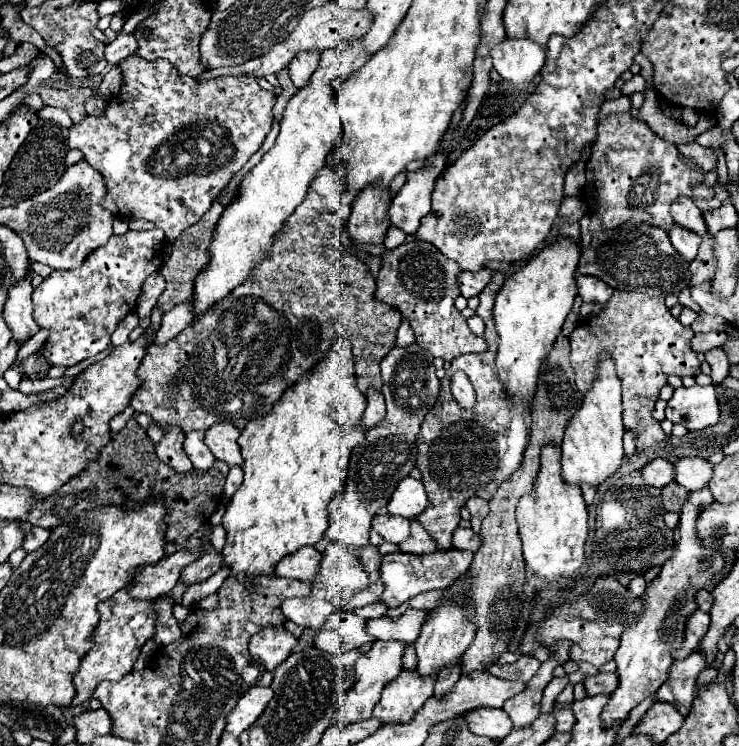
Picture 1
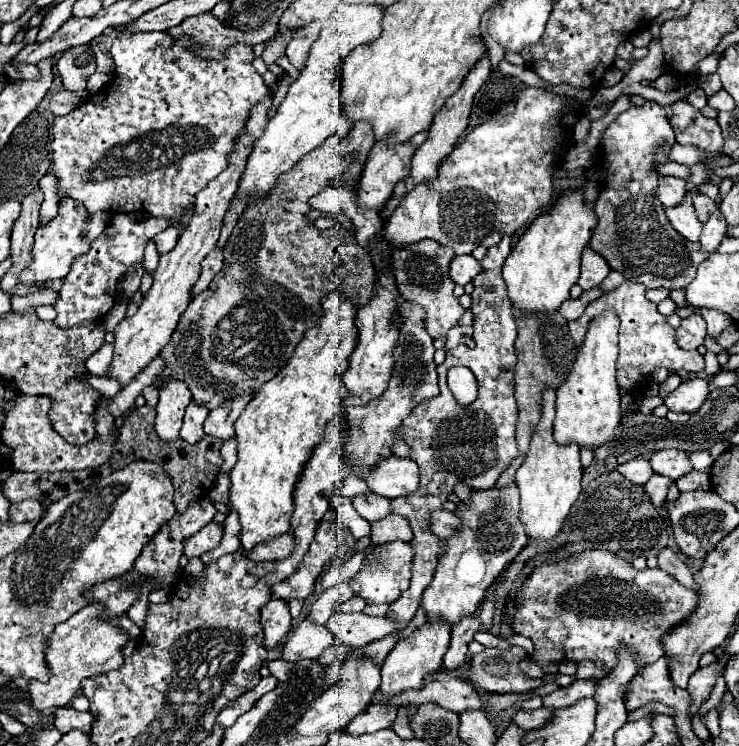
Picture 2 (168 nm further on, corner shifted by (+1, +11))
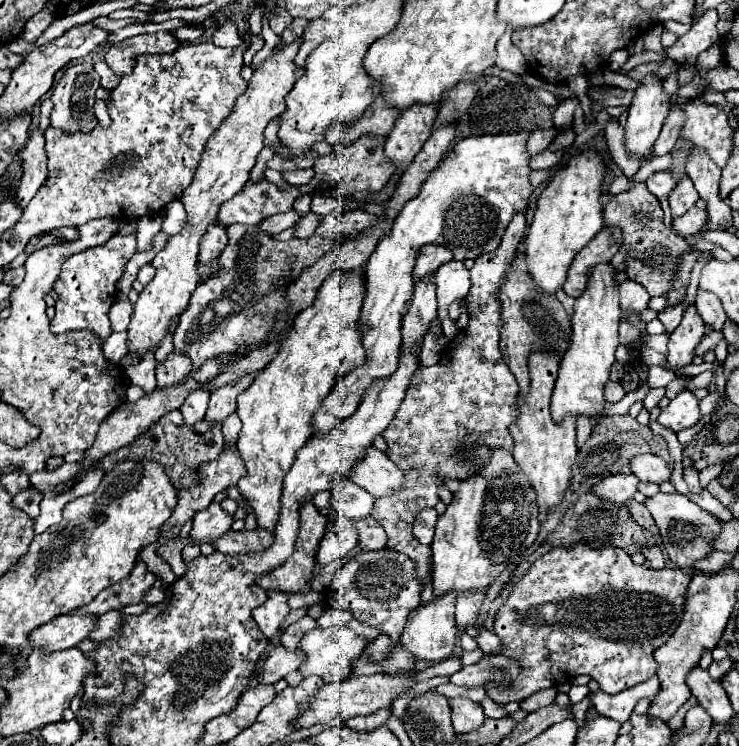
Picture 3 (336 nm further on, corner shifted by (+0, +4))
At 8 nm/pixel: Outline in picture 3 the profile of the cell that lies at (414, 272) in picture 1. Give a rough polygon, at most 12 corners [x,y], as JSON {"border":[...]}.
{"border":[[425,244],[413,270],[419,278],[433,278],[433,272],[453,258],[449,248]]}

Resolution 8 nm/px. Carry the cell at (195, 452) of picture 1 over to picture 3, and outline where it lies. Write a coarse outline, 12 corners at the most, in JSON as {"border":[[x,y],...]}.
{"border":[[209,388],[191,392],[179,408],[185,422],[203,420]]}

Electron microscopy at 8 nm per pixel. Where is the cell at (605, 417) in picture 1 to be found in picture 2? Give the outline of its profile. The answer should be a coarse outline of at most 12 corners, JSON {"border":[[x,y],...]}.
{"border":[[616,313],[594,317],[556,393],[556,443],[596,451],[620,425]]}

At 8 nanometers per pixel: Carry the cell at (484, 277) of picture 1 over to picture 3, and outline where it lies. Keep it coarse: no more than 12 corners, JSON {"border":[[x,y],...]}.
{"border":[[449,260],[435,272],[438,318],[453,340],[449,304],[469,292],[469,270]]}

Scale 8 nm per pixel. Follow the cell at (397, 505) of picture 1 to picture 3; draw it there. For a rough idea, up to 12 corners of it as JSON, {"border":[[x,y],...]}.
{"border":[[369,446],[349,480],[381,498],[401,488],[403,474]]}

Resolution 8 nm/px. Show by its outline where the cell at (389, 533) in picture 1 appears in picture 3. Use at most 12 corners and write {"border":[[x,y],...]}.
{"border":[[331,480],[331,508],[345,518],[369,518],[375,498],[351,480]]}

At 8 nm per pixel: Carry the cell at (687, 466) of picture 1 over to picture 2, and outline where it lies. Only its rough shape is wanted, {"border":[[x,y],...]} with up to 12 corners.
{"border":[[682,449],[658,451],[650,457],[658,475],[680,479],[694,467]]}

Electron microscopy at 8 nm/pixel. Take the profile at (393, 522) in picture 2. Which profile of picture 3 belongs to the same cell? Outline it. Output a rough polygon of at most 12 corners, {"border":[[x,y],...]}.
{"border":[[373,518],[353,520],[361,550],[383,550],[385,530]]}

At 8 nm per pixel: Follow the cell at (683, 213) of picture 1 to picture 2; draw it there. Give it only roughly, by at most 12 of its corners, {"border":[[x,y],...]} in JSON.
{"border":[[664,177],[656,195],[664,207],[680,205],[686,181]]}

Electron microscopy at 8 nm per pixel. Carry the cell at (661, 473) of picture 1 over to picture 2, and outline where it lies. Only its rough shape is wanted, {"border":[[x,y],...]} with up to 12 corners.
{"border":[[644,457],[620,465],[620,471],[628,481],[636,485],[654,475],[650,461]]}

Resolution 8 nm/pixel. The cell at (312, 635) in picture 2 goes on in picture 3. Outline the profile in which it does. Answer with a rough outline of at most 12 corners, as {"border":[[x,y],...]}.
{"border":[[275,646],[259,684],[275,684],[301,664],[301,652]]}

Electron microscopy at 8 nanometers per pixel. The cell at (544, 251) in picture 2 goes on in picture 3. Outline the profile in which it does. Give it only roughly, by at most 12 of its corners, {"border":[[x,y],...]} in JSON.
{"border":[[603,156],[567,160],[525,236],[533,282],[555,294],[603,224]]}

